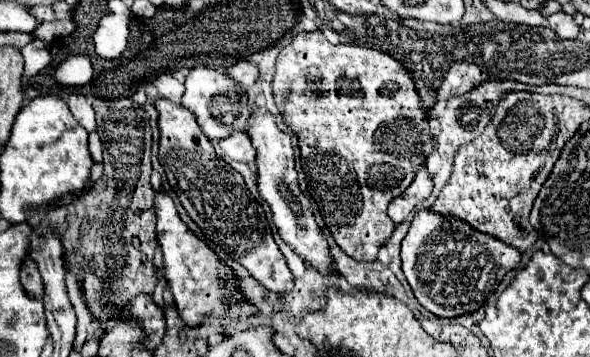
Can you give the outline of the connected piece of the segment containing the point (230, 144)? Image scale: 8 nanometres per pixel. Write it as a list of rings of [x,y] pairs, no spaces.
[[[233,132],[227,140],[221,140],[219,142],[219,148],[233,160],[237,162],[253,162],[255,160],[255,148],[247,136],[247,132]]]

